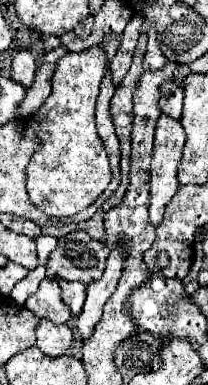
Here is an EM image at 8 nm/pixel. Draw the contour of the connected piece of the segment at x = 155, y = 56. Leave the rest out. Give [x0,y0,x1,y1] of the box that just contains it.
[143,27,167,71]

